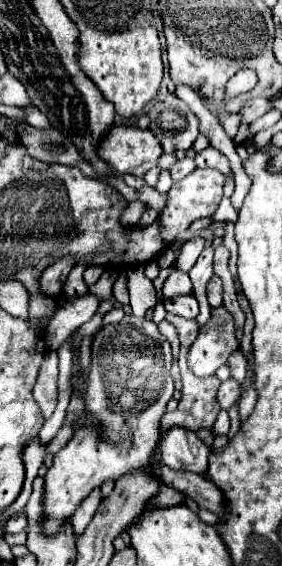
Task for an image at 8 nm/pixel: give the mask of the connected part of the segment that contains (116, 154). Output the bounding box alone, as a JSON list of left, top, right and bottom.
[99,127,163,173]

